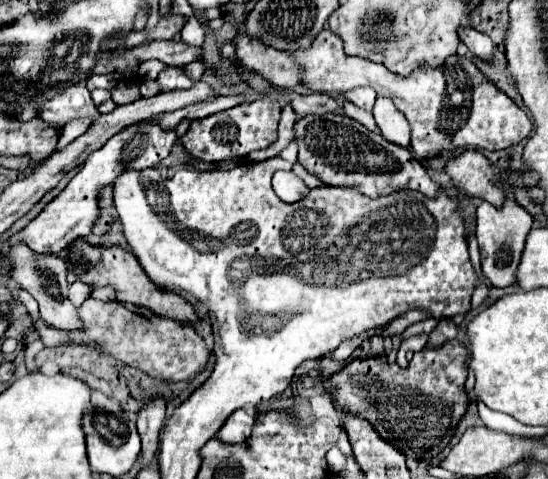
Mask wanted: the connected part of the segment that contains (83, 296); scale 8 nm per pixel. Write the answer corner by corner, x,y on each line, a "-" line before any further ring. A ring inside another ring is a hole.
77,280
77,282
71,286
71,302
79,308
79,306
81,306
89,296
91,296
91,292
93,292
91,286
87,286
85,282

